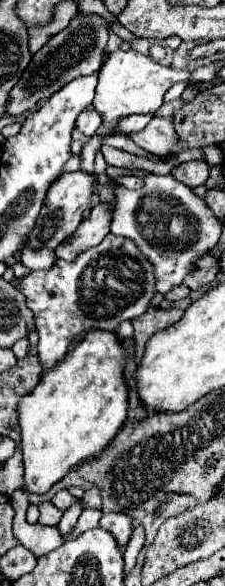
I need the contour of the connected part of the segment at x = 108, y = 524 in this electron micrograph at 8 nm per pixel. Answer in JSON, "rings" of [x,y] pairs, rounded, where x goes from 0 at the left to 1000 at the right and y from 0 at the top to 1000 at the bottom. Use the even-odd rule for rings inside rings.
{"rings":[[[511,874],[458,877],[440,898],[502,911],[529,935],[556,935],[556,928],[573,925],[573,915],[591,908],[591,891],[573,887],[573,881],[538,881],[538,877],[511,877]]]}

